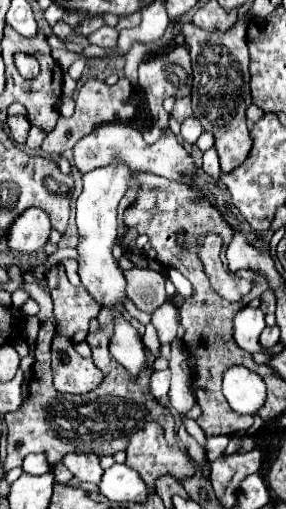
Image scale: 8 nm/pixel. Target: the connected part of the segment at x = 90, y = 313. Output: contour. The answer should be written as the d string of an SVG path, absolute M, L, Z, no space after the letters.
M60 265L52 267L46 279L54 299L54 319L58 325L56 333L74 339L78 331L88 331L88 321L94 319L100 311L98 303L88 295L84 287L70 285Z

